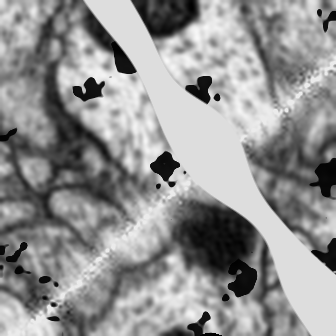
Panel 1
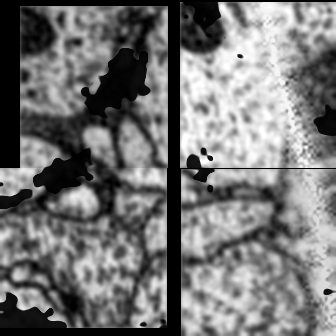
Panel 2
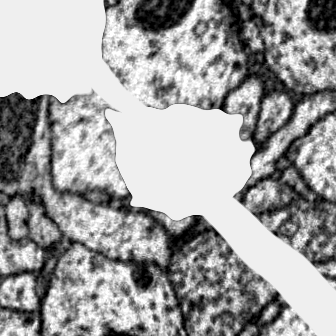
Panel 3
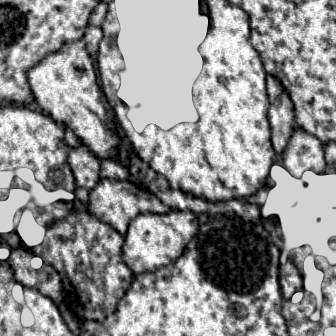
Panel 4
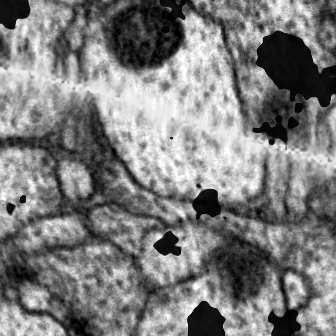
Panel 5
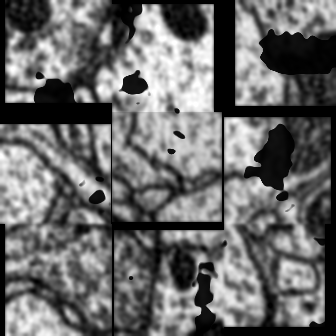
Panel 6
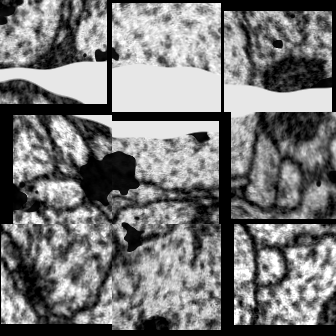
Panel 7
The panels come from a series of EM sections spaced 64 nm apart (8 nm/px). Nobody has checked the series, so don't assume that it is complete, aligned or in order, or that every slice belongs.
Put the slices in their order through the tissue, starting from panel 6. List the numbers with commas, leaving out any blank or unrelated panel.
6, 3, 2, 7, 5, 1, 4

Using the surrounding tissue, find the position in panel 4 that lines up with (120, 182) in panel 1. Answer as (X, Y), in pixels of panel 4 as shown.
(156, 180)

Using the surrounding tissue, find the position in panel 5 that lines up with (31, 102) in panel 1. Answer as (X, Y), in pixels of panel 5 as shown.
(77, 116)

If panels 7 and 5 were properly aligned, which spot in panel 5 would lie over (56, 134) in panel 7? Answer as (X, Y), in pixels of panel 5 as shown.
(62, 169)

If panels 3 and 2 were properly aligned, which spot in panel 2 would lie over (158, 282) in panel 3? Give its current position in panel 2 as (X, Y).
(157, 269)

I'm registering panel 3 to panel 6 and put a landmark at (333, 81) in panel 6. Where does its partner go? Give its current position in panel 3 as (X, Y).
(1, 101)

